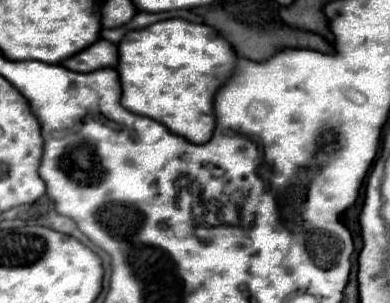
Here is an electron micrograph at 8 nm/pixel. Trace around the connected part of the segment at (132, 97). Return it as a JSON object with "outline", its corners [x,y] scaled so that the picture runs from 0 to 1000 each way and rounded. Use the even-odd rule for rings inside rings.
{"outline":[[[436,59],[374,86],[364,99],[333,99],[303,145],[303,244],[313,277],[313,350],[333,370],[379,383],[421,409],[436,436],[482,455],[497,475],[523,475],[549,436],[544,323],[554,297],[585,264],[605,224],[605,172],[595,152],[528,79],[497,79],[467,59]]]}

